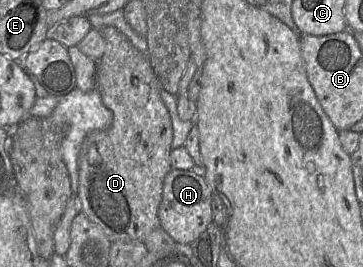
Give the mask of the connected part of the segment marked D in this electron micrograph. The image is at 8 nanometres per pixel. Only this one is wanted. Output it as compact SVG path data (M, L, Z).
M115 27L100 30L106 50L97 62L96 89L103 104L112 111L113 122L104 131L93 131L84 139L79 154L79 188L81 212L97 224L110 242L144 241L155 229L161 227L158 209L162 200L163 182L171 170L170 153L173 140L172 121L163 103L162 88L152 68L148 54L142 53Z

